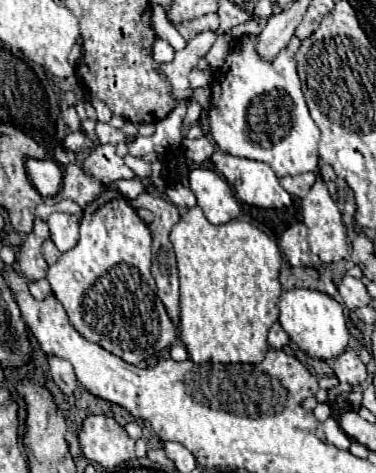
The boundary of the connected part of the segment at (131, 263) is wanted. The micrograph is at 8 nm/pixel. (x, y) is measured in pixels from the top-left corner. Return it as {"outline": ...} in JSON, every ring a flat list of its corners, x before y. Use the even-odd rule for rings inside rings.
{"outline":[[106,187,102,195,84,209,84,217,80,223,80,241,76,243,76,247,62,253,60,259,50,265,46,275,52,293,64,305,74,329,132,365,138,365,164,347,170,347,176,339,176,327,170,321,162,301,158,299,156,283,150,275,150,245,152,237,144,221,118,191]]}

